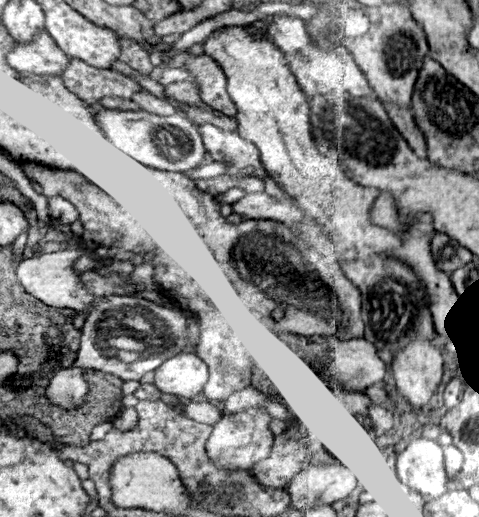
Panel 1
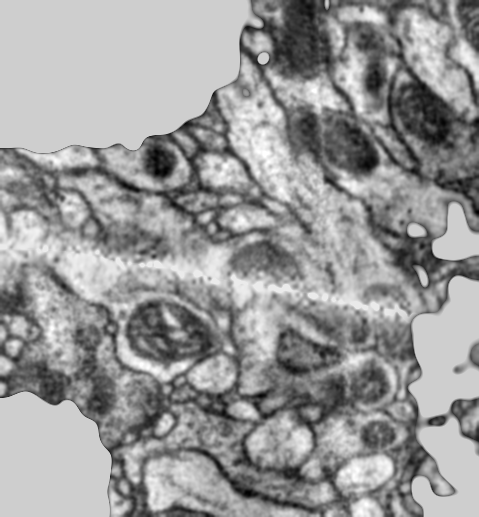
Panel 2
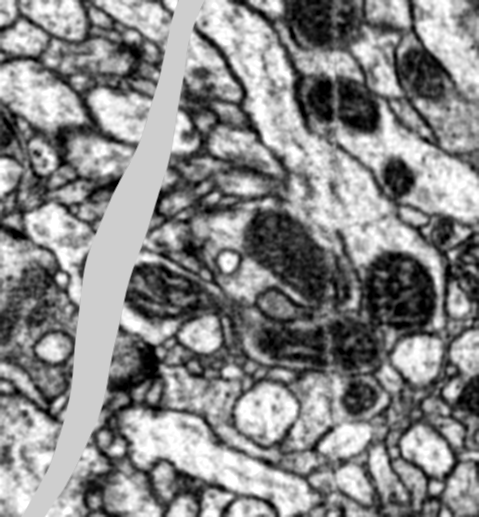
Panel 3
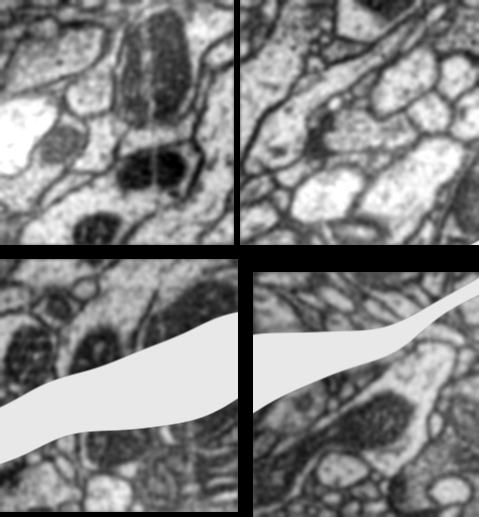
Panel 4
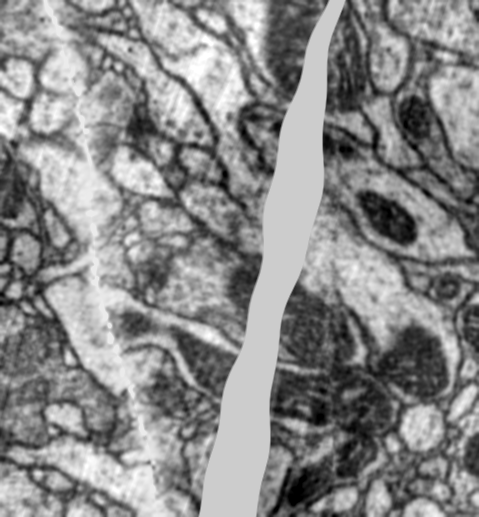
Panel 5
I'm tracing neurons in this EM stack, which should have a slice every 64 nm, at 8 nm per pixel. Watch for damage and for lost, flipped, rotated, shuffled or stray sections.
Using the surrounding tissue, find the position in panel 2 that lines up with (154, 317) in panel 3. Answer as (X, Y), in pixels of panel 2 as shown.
(164, 356)

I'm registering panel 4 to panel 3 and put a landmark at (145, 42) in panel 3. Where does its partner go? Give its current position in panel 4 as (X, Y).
(317, 114)

